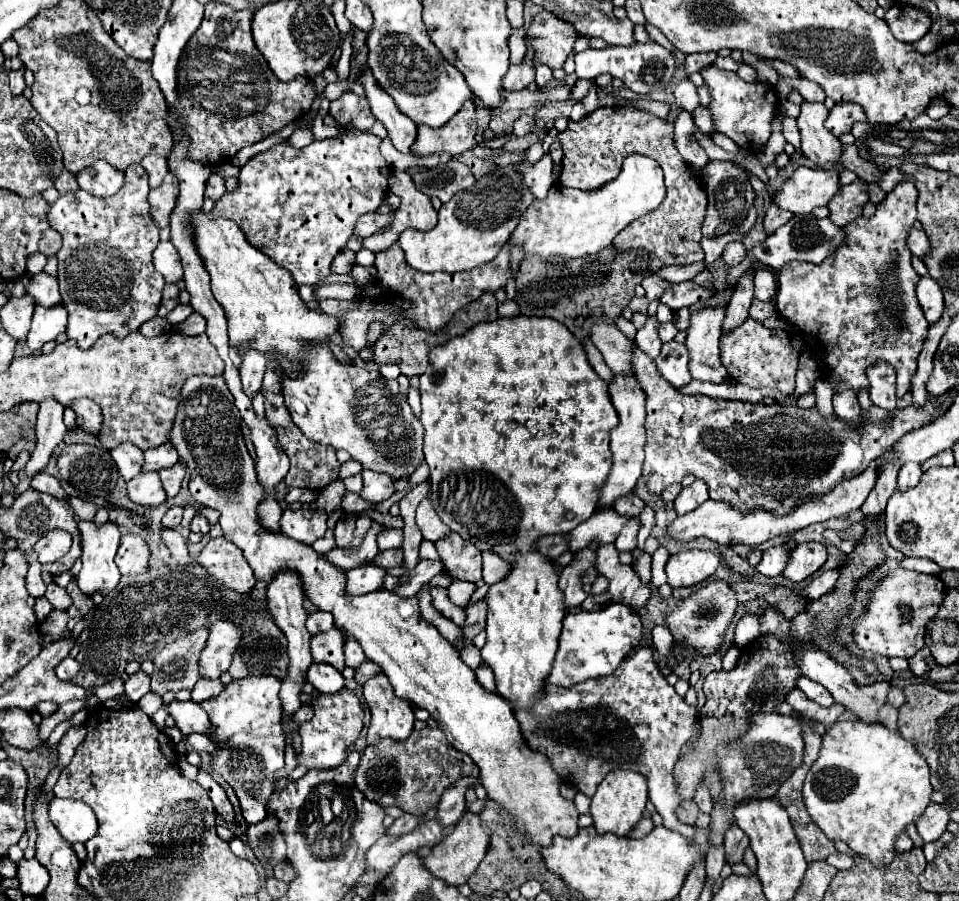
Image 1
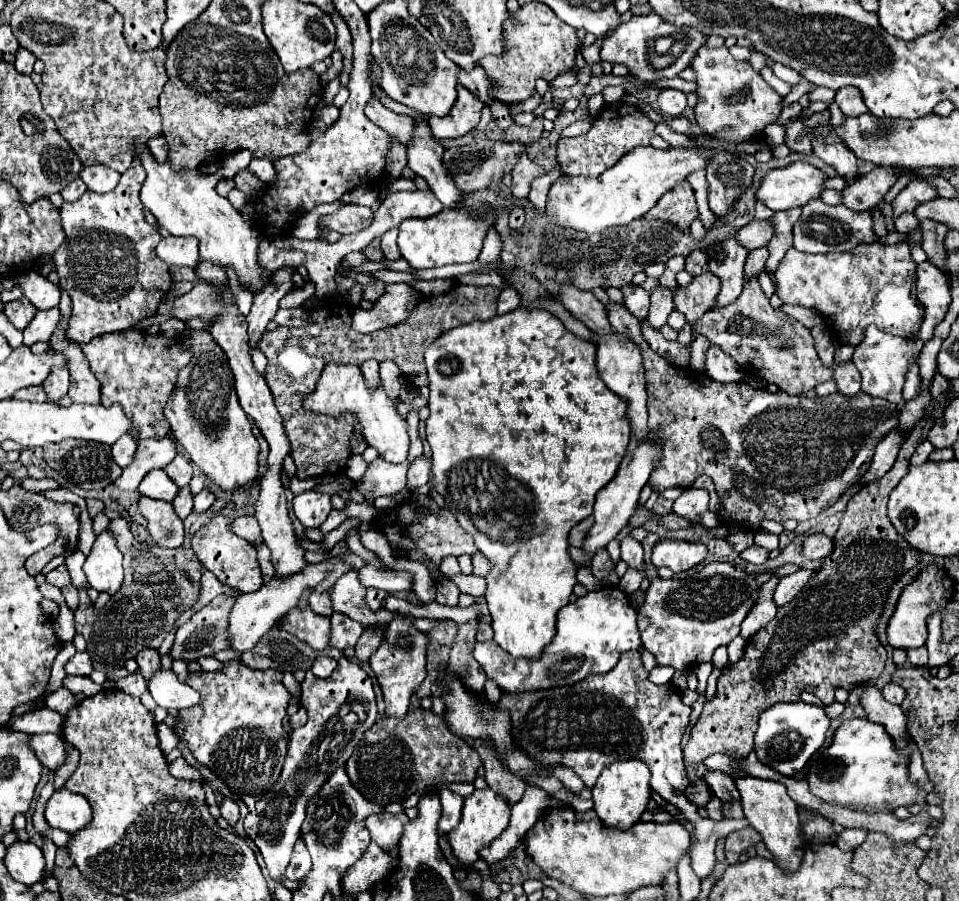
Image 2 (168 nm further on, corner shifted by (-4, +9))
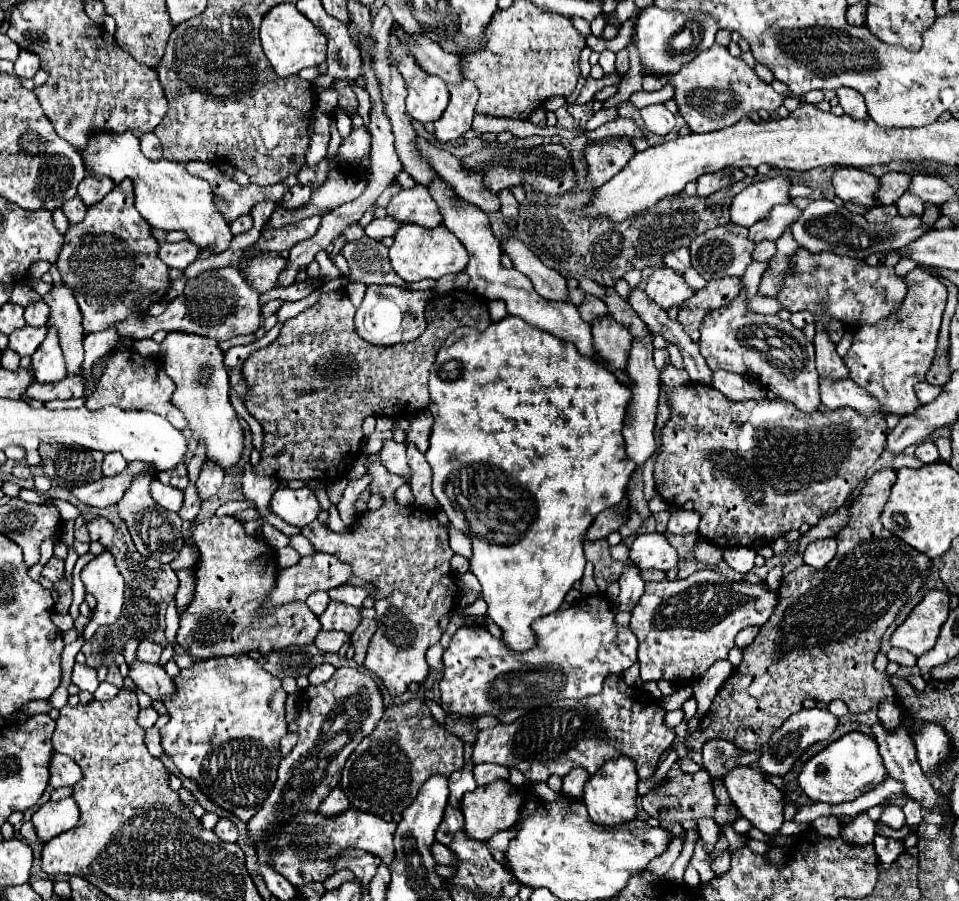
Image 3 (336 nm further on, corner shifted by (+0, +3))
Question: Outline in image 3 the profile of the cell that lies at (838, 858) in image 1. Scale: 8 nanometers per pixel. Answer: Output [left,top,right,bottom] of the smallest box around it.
[842,813,876,845]

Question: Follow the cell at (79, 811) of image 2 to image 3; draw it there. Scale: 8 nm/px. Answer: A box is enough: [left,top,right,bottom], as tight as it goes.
[32,799,80,841]

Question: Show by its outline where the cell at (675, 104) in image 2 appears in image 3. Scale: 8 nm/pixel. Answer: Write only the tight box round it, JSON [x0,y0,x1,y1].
[640,103,674,135]

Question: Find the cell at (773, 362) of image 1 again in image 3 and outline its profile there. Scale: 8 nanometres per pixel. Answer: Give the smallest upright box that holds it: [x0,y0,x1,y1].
[700,261,820,413]

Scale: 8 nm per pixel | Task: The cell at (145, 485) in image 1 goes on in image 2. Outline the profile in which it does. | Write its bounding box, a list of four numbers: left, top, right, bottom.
[138,469,178,501]

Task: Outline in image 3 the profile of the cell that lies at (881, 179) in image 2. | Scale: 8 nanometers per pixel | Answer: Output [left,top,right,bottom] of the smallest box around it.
[878,171,912,205]

